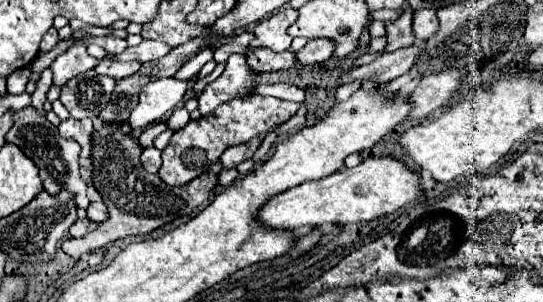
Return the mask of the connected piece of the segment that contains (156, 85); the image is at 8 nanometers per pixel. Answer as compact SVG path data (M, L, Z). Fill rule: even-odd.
M161 78L145 84L139 94L139 104L135 106L127 122L129 128L143 130L151 124L163 122L163 118L183 100L185 92L187 92L185 80Z

